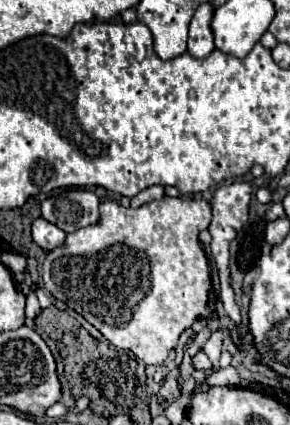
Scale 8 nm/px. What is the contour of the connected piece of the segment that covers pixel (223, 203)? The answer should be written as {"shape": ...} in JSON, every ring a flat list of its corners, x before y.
{"shape":[[232,182,232,184,224,184,214,192,214,200,212,200,212,222,208,226,210,234,212,234,212,256,218,268,218,276,220,276,220,300,224,304,224,310,228,314,228,318,232,318,236,324,242,322,242,314,240,308,234,300,234,290,232,290,232,276,230,276,230,266,228,266,228,258,230,258,230,242,236,238,238,230,248,222,248,208,250,208,250,196,252,196,252,184,250,182]]}

